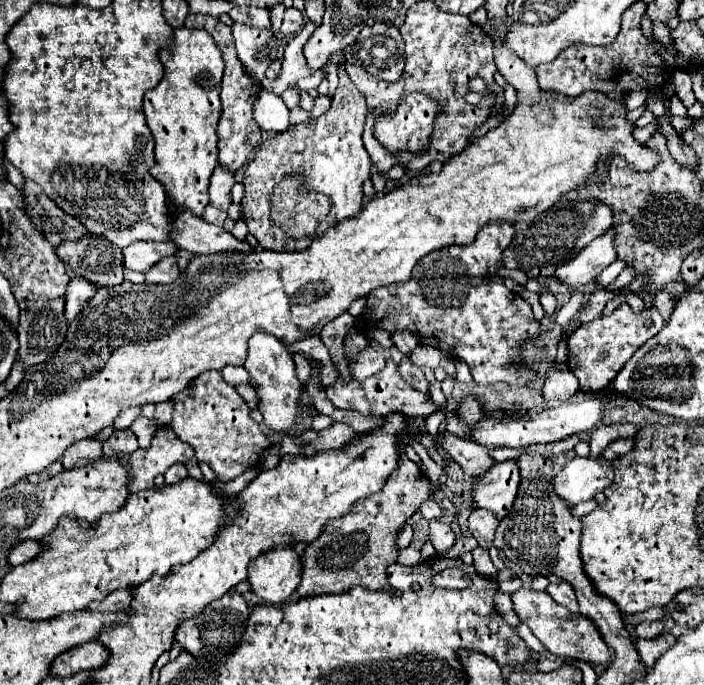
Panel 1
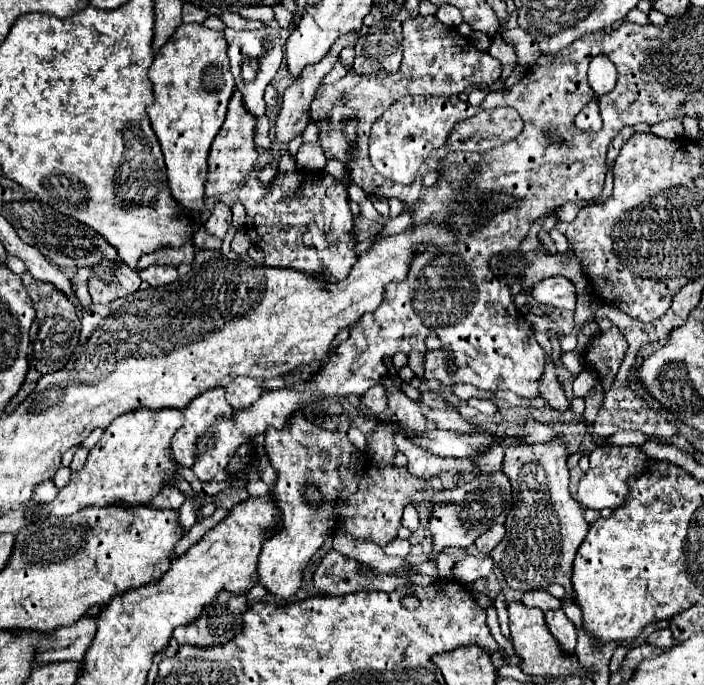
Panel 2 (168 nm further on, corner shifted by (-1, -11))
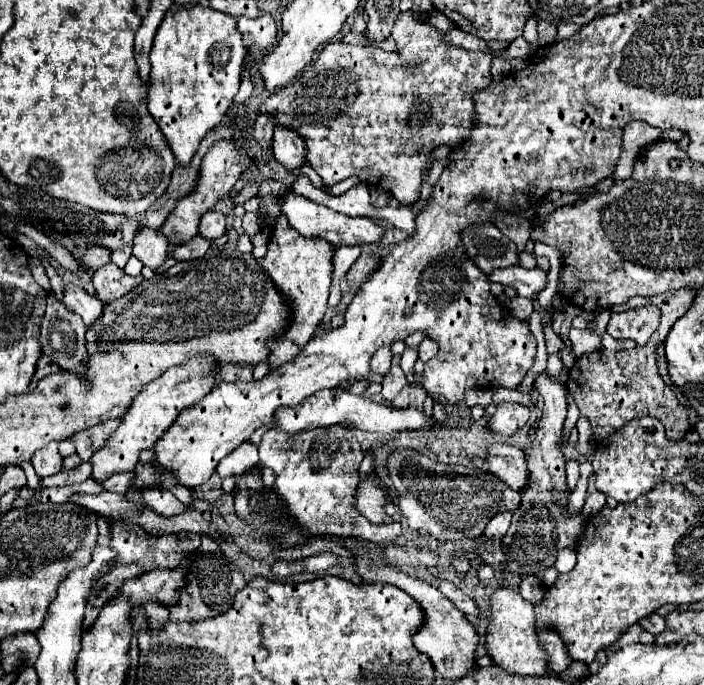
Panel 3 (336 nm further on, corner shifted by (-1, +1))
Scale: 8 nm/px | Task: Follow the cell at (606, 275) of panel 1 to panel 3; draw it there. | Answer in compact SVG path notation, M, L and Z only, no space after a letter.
M549 356L549 360L547 360L547 374L553 376L553 378L557 378L557 380L561 380L561 382L565 382L567 370L563 368L559 356Z

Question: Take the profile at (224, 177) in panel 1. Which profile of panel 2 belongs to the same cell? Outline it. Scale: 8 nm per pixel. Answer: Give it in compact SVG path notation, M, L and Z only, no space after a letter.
M215 202L211 214L209 214L207 222L205 222L207 232L215 232L215 236L223 238L229 226L231 226L231 208L227 204L223 204L223 202Z

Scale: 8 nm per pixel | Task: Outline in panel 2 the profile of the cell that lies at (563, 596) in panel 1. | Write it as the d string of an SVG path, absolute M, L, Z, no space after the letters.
M563 608L547 610L547 612L545 612L545 618L547 618L547 626L549 626L551 634L559 640L559 644L561 644L563 648L575 652L575 642L577 642L575 624L565 616Z

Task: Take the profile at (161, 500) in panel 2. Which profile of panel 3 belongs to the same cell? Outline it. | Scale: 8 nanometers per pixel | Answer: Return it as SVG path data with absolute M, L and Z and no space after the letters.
M121 472L121 474L115 474L103 482L97 482L103 490L107 492L119 492L119 494L125 494L129 490L129 484L131 484L131 478L133 478L133 472Z

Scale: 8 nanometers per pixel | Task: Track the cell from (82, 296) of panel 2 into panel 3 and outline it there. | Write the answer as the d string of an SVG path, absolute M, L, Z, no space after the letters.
M89 244L89 248L87 248L85 256L81 258L81 262L85 266L89 266L91 270L97 270L97 268L101 268L101 266L105 266L105 264L111 262L111 250L105 248L105 246Z

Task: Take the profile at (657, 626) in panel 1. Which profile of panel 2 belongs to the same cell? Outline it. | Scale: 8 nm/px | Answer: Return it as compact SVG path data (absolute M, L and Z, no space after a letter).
M659 628L659 630L655 630L655 632L647 638L647 644L657 646L657 648L661 648L661 650L669 650L669 648L675 644L673 632L671 632L669 628Z

